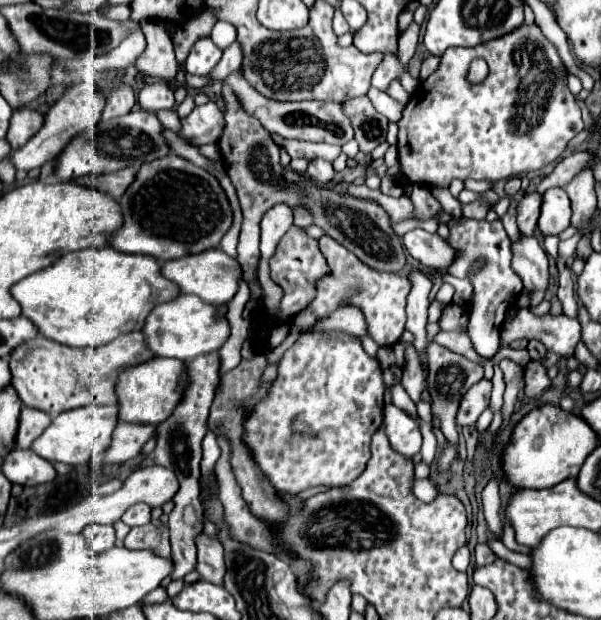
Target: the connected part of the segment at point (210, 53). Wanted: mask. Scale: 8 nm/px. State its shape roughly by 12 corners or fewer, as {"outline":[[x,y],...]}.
{"outline":[[201,38],[185,60],[195,76],[207,72],[221,58],[211,38]]}

